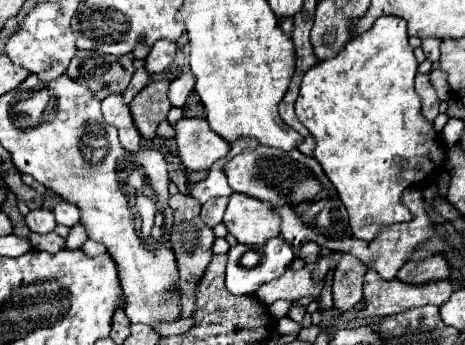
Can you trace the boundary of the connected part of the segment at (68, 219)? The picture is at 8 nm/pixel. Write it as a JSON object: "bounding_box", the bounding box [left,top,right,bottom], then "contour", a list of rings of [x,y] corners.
{"bounding_box":[54,201,80,225],"contour":[[[60,201],[56,207],[54,207],[54,217],[56,217],[56,223],[58,225],[76,225],[78,223],[78,217],[80,217],[80,211],[76,211],[76,205],[70,205],[66,201]]]}

